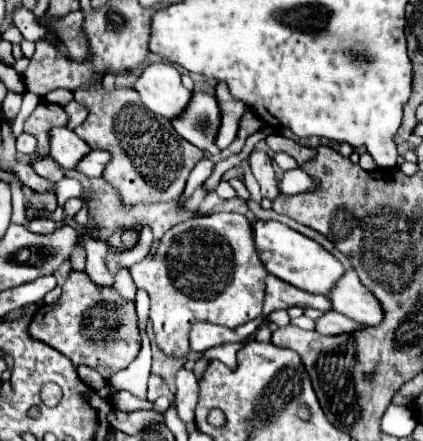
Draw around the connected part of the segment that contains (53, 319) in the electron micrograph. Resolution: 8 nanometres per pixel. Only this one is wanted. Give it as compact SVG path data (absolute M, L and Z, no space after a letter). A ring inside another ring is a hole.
M72 271L62 285L62 297L52 305L42 305L32 317L30 335L56 347L74 365L88 365L96 369L104 379L126 369L140 353L142 337L138 331L136 305L126 301L114 287L100 287L84 271ZM94 307L102 307L106 317L102 323L92 325L90 315Z

